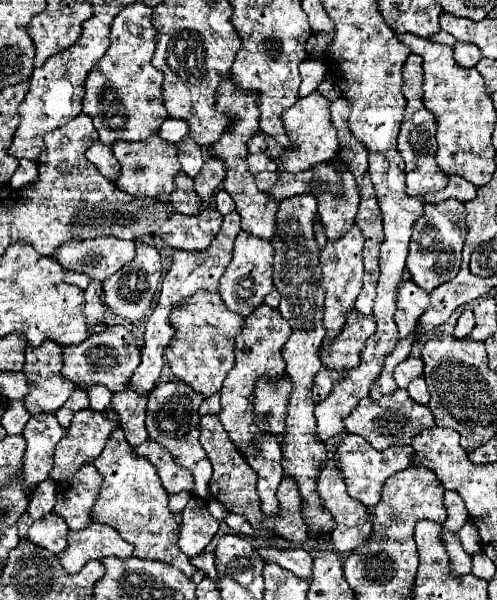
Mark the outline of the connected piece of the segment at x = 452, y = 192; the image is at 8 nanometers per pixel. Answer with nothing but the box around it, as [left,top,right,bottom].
[424,175,476,205]

